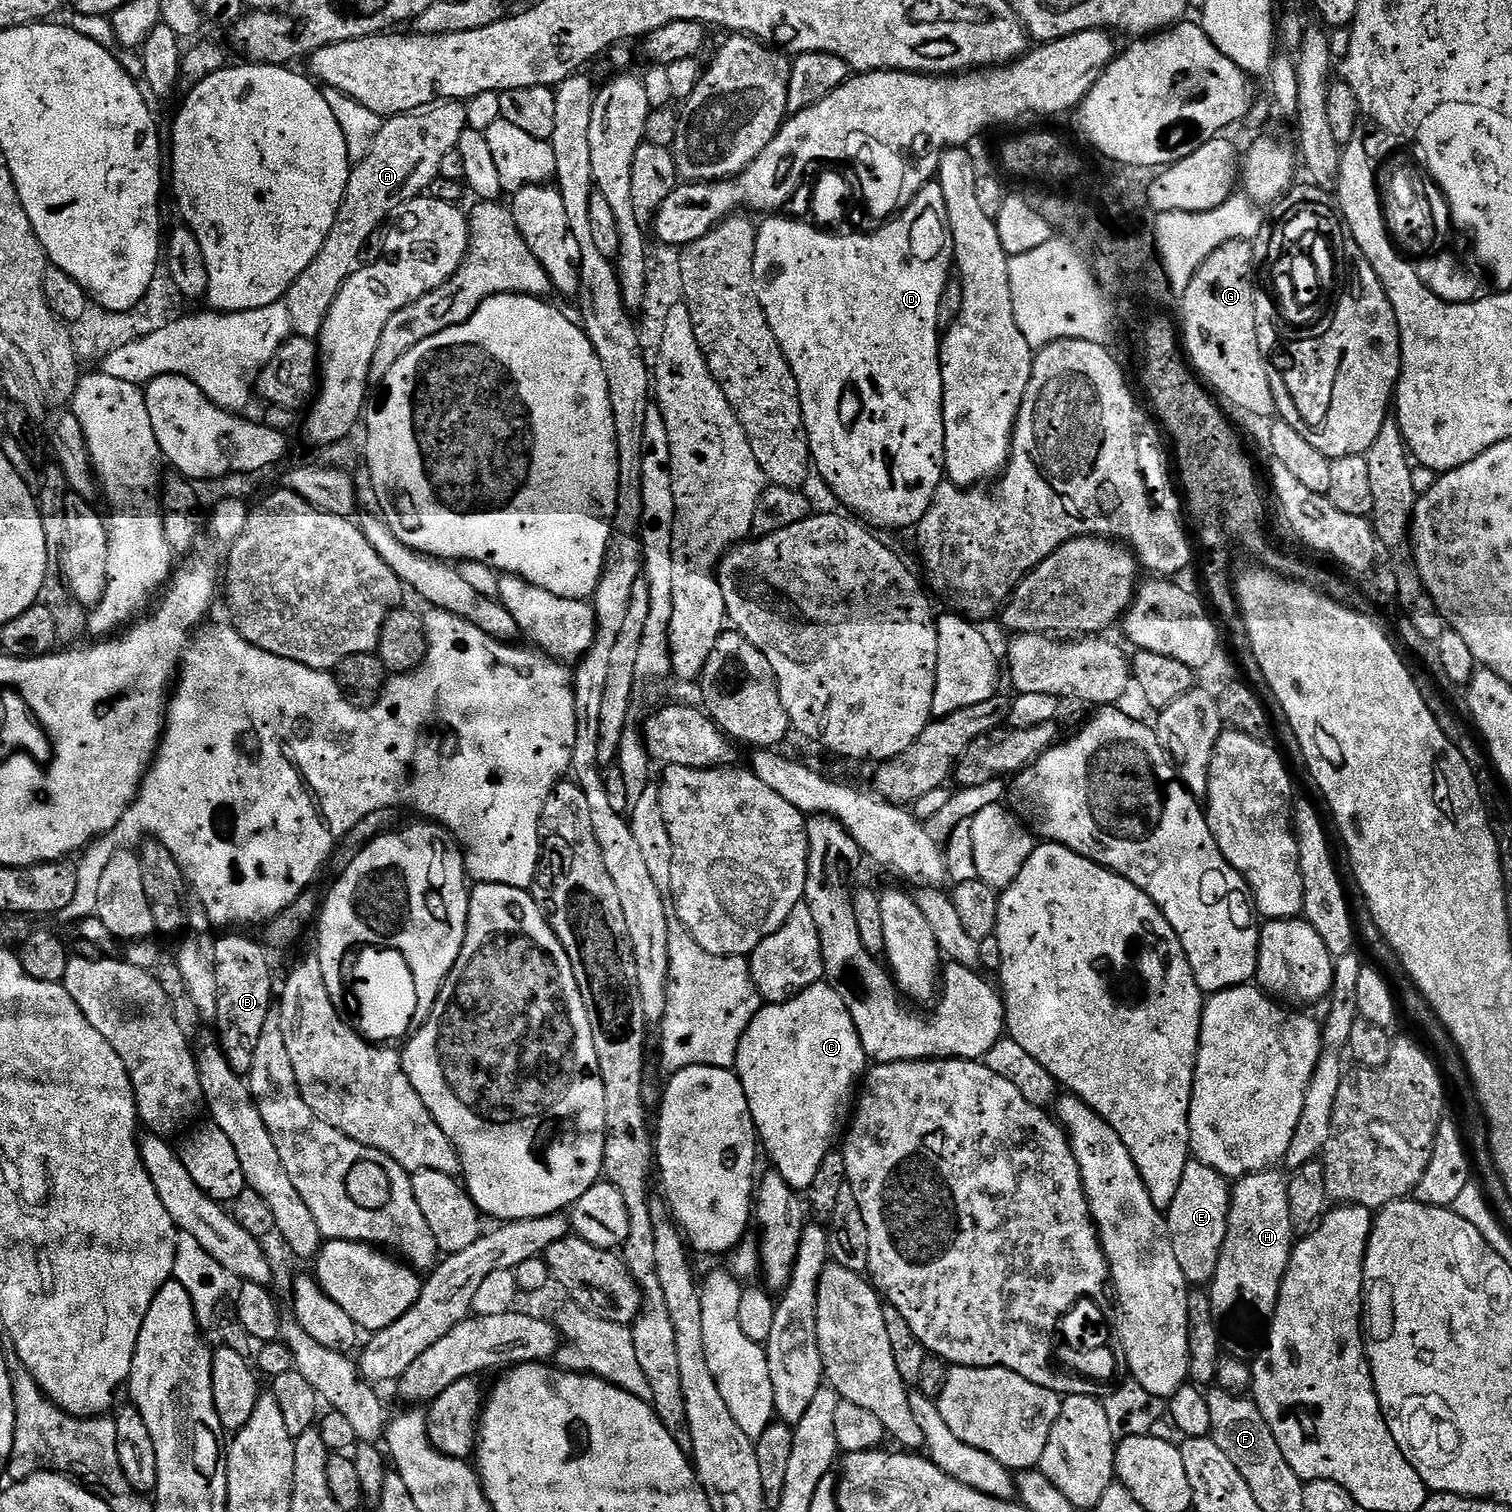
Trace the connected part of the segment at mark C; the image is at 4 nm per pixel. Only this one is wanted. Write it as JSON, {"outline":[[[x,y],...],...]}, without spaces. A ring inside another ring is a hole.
{"outline":[[[821,982],[784,1004],[765,1003],[744,1031],[734,1071],[742,1082],[746,1102],[750,1102],[759,1143],[763,1151],[764,1148],[768,1151],[775,1171],[780,1172],[792,1188],[811,1188],[822,1162],[833,1151],[832,1139],[840,1128],[840,1120],[847,1121],[853,1111],[858,1085],[866,1072],[864,1047],[850,1018],[850,1010],[846,1010],[846,1002],[842,1002],[831,984]]]}

